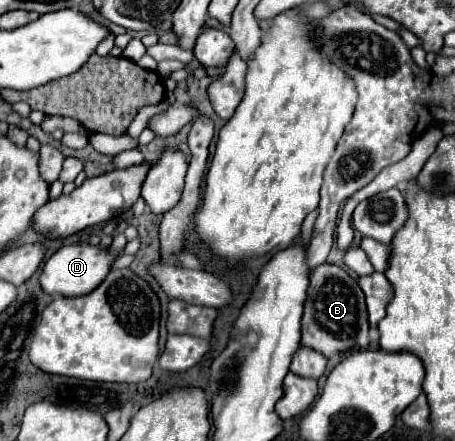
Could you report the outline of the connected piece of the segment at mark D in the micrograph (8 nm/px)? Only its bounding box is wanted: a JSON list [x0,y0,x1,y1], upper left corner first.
[39,245,121,297]

